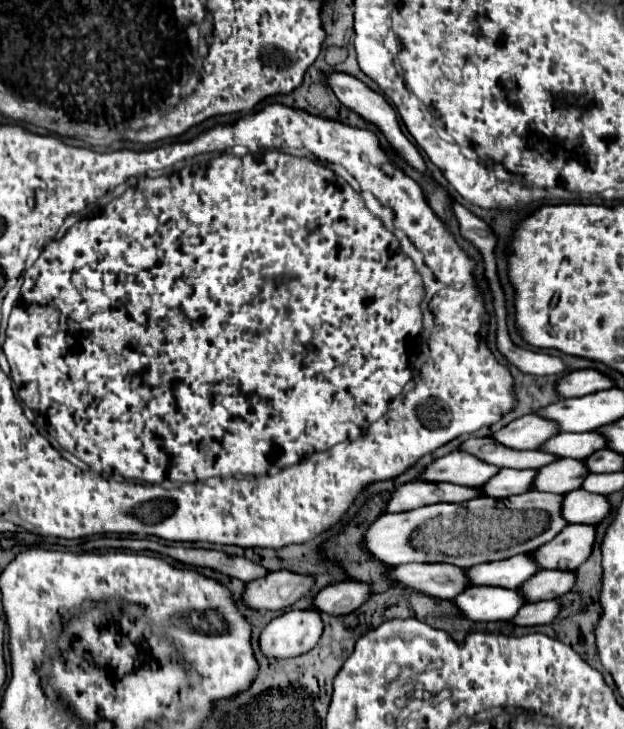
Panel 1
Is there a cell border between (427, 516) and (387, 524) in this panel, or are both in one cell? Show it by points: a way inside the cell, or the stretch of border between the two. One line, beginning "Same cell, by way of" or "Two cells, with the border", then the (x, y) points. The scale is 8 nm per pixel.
Same cell, by way of (407, 527)

